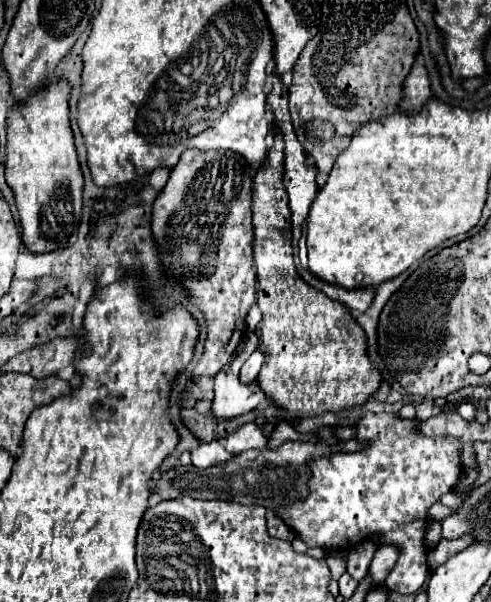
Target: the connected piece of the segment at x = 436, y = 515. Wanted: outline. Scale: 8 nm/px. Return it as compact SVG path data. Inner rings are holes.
M434 504L429 510L429 514L427 514L425 520L429 521L437 521L441 522L441 520L445 520L445 516L451 516L451 508L447 508L447 506L443 506L443 504Z

